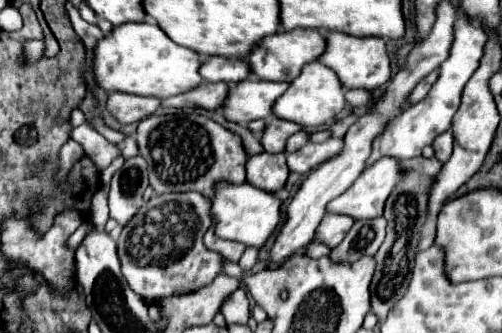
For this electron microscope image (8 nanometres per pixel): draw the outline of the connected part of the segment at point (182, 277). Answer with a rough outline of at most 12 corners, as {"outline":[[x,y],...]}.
{"outline":[[200,193],[152,197],[122,227],[118,259],[146,301],[222,271]]}

